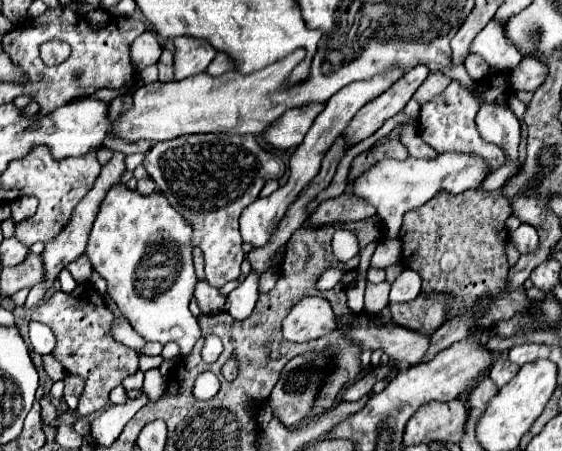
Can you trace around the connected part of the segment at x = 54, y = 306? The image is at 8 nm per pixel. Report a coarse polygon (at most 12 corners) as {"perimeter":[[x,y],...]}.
{"perimeter":[[89,282],[33,310],[53,356],[85,388],[81,418],[139,370],[111,336],[115,314]]}

